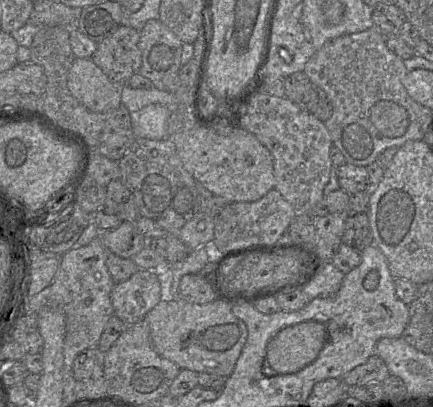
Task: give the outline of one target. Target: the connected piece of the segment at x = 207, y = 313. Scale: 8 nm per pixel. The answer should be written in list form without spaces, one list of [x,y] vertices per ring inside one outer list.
[[[164,297],[143,318],[155,351],[180,369],[205,372],[226,379],[234,370],[246,342],[245,323],[232,313],[232,305],[219,300],[205,304]]]

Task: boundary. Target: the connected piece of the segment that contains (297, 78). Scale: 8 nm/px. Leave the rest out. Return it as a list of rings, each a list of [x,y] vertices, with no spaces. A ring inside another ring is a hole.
[[[295,72],[283,79],[285,97],[302,110],[313,114],[322,122],[332,114],[332,104],[326,93],[313,84],[303,72]]]

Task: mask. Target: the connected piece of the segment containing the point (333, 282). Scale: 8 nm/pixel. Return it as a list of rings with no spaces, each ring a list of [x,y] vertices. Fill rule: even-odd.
[[[320,261],[313,274],[305,282],[303,293],[308,301],[317,297],[333,296],[340,289],[344,276],[345,274],[331,261]]]

